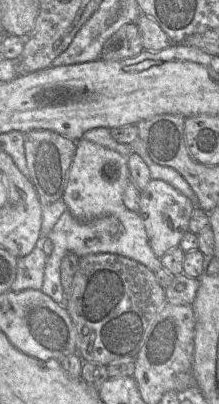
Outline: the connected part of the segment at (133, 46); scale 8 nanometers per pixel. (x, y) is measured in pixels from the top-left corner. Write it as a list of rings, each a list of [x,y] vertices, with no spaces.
[[[136,23],[122,26],[103,45],[101,59],[116,61],[135,57],[144,50],[142,36]]]

